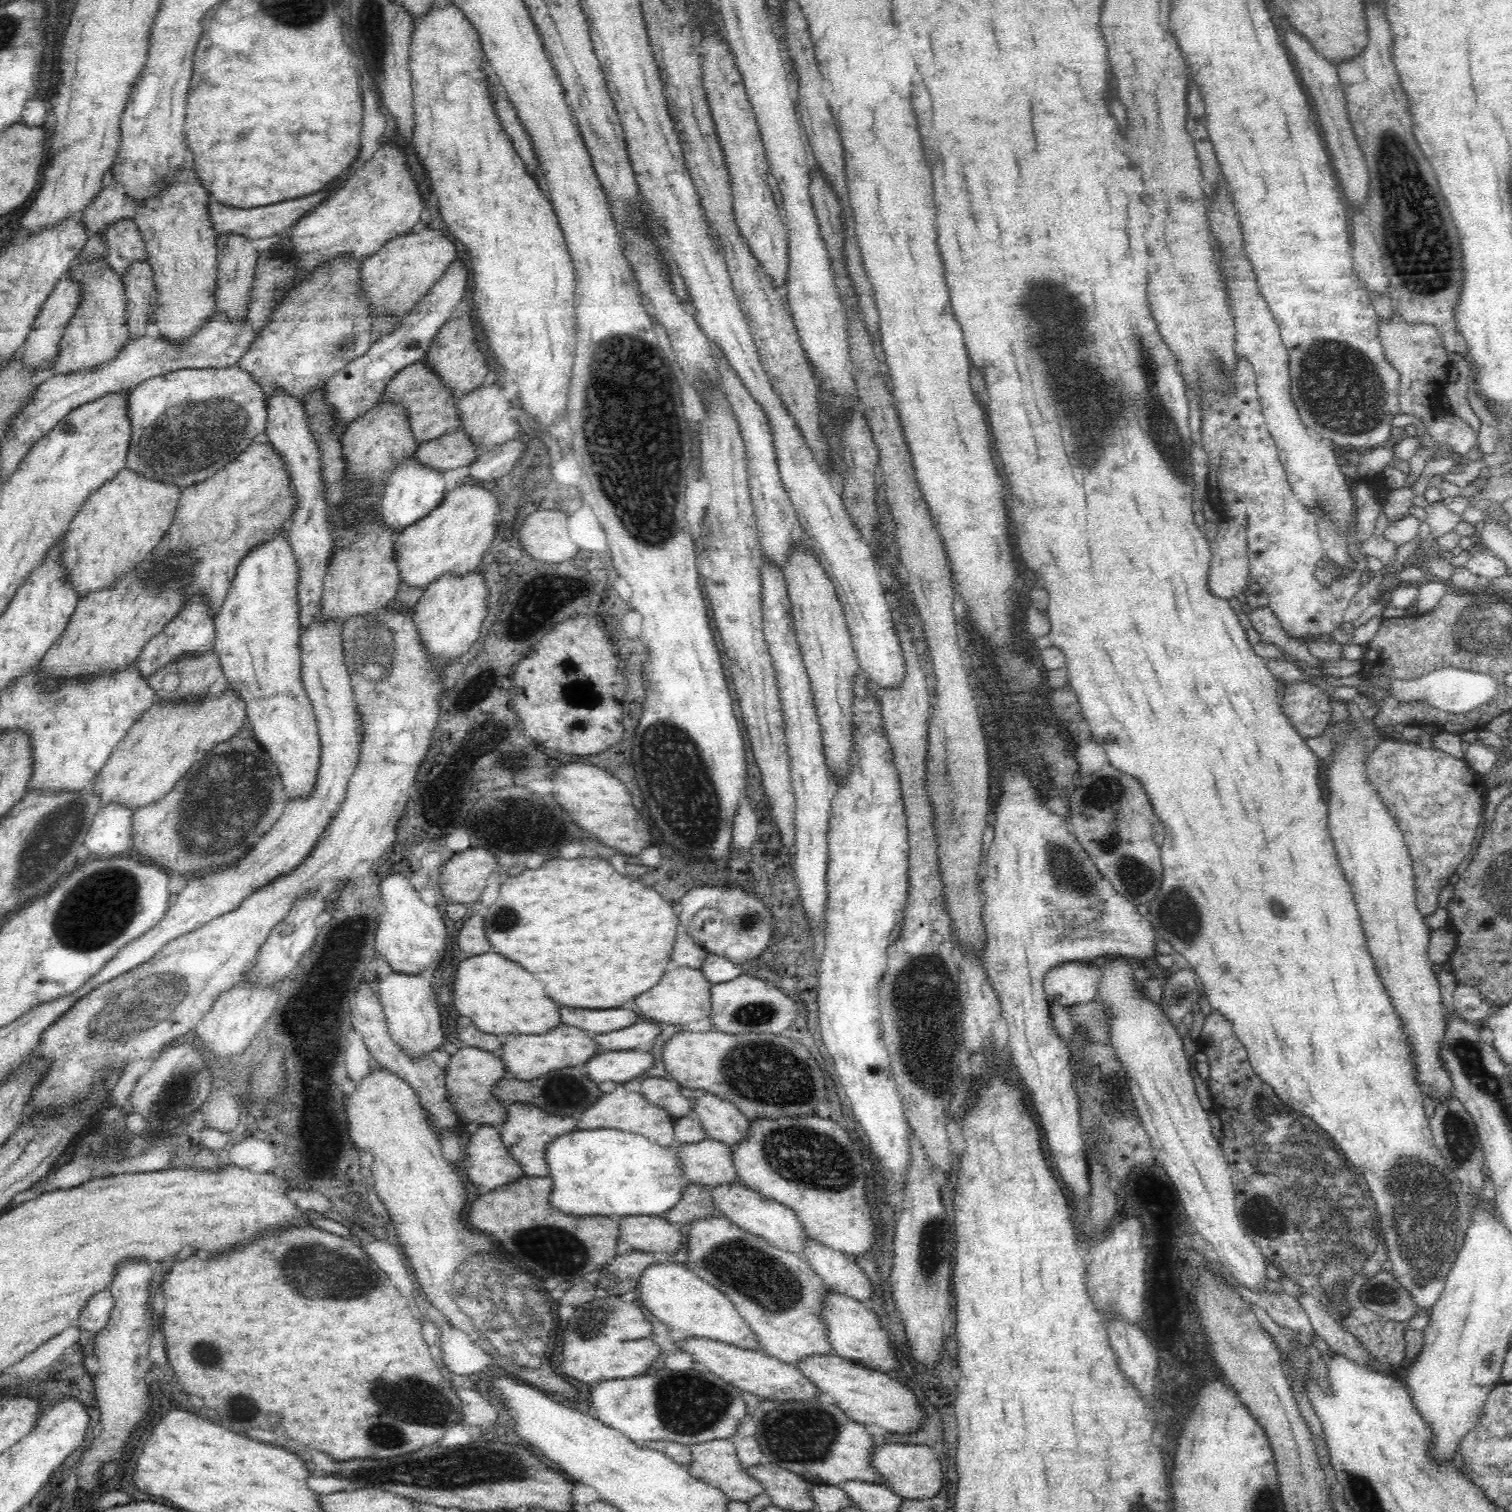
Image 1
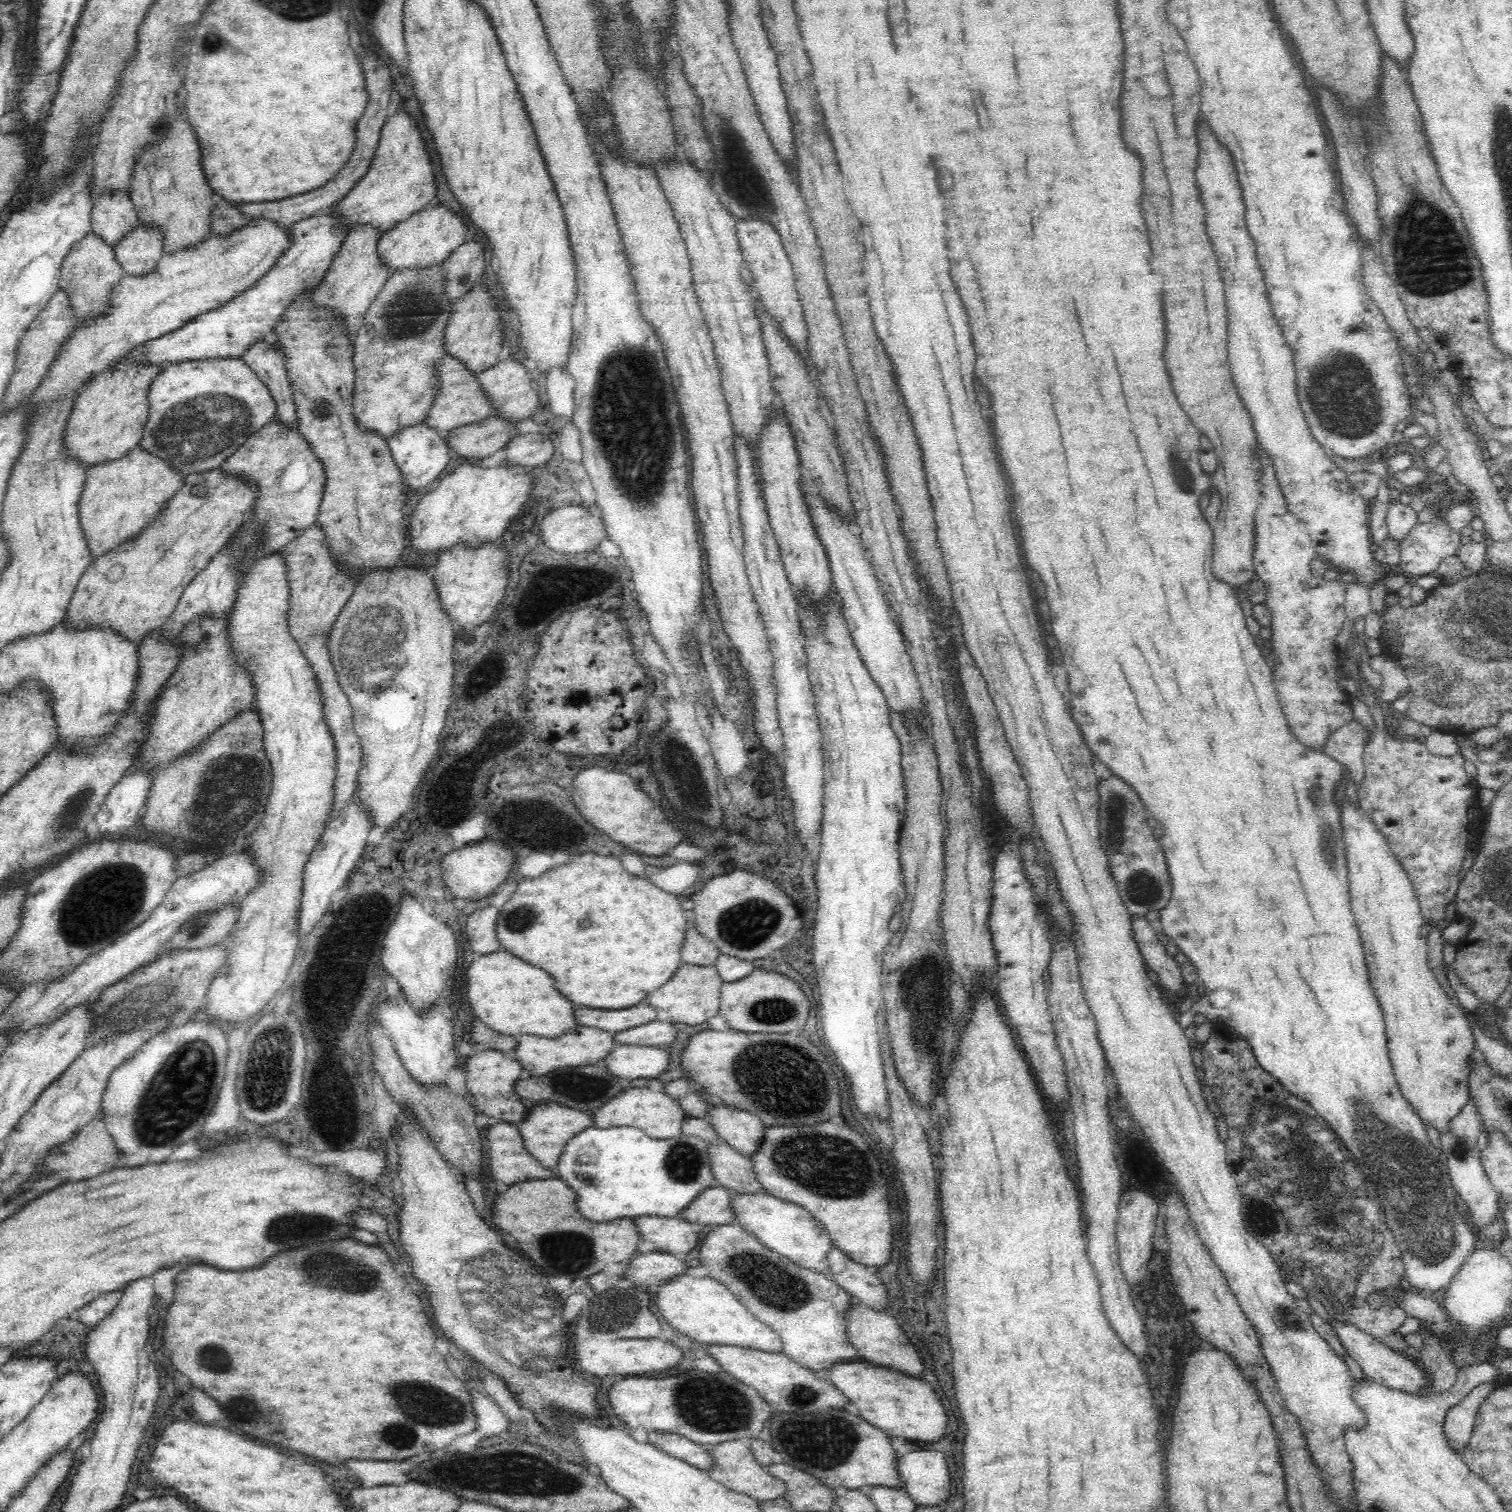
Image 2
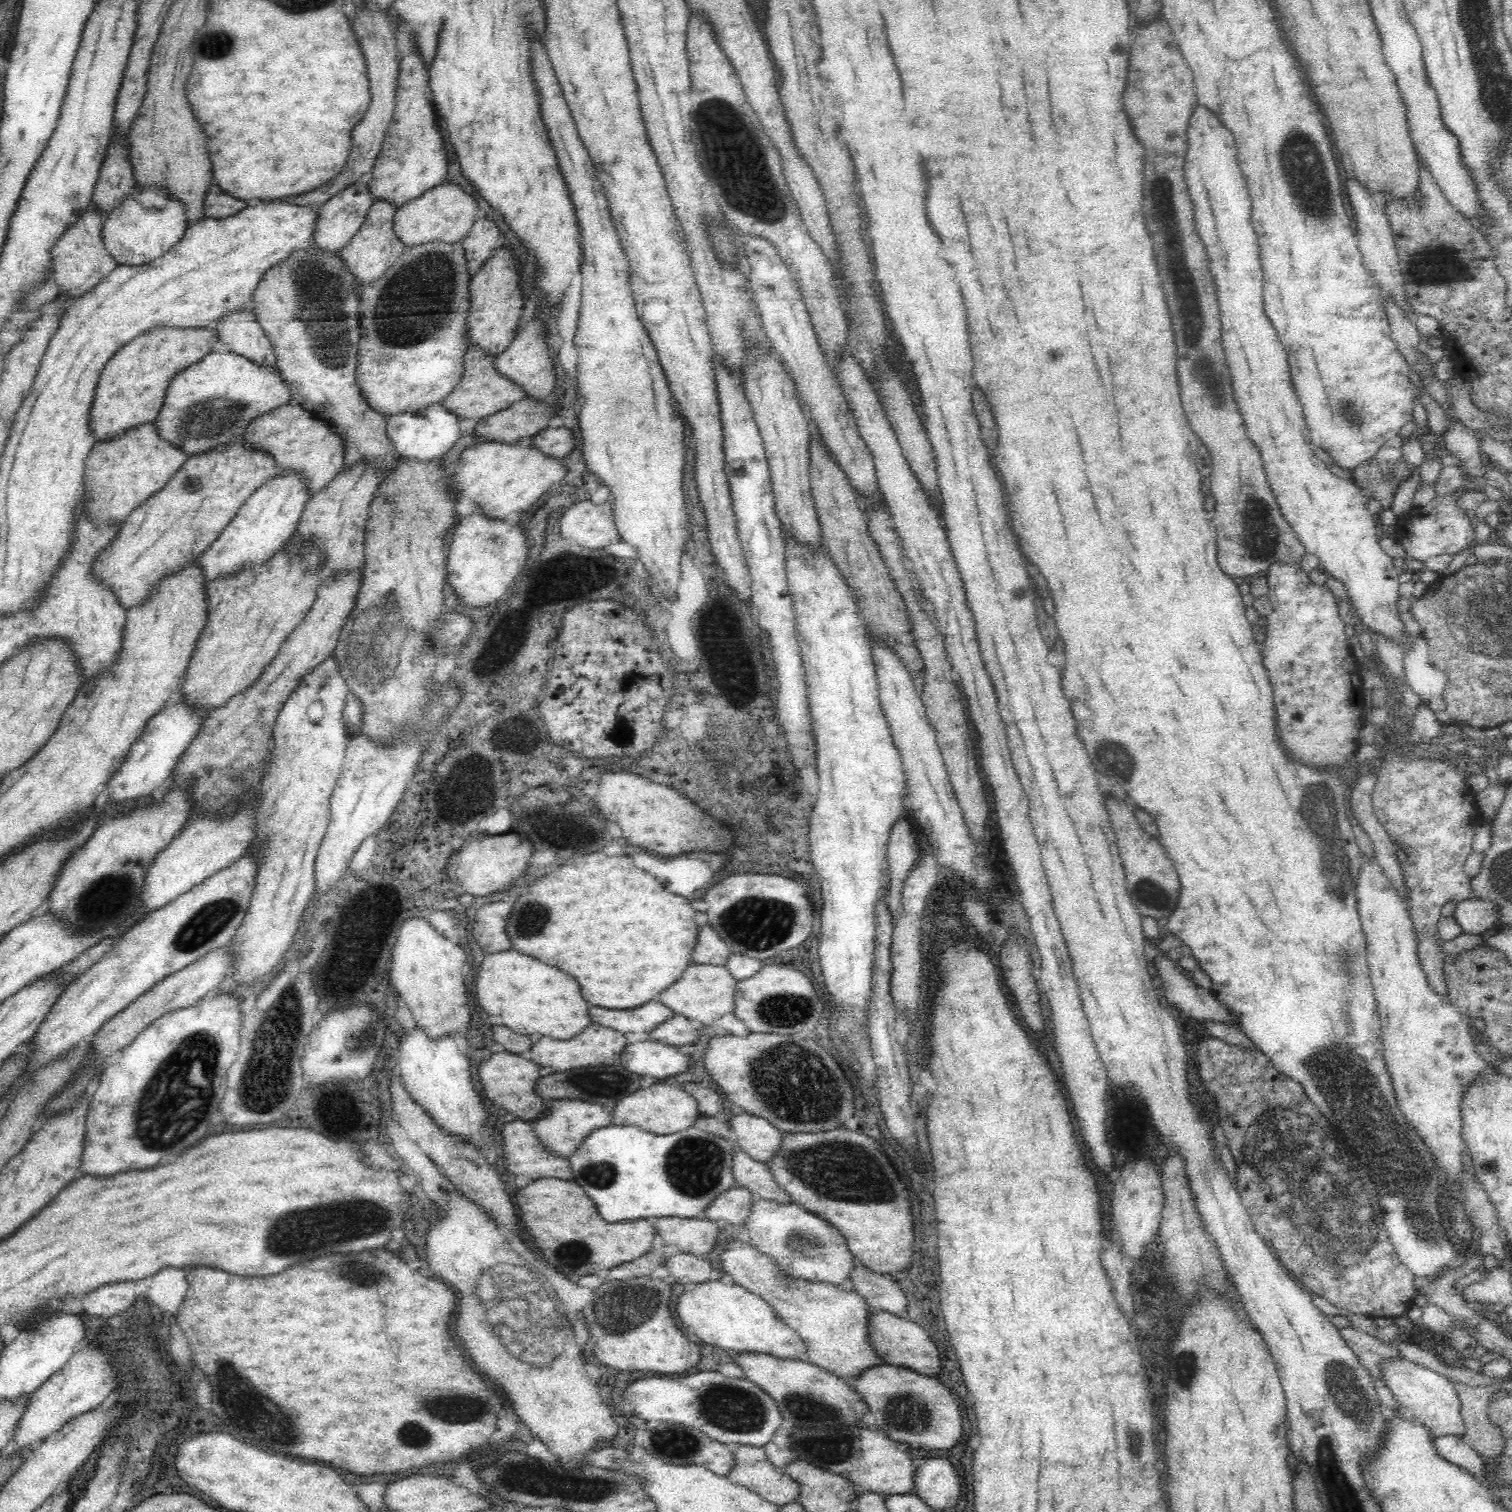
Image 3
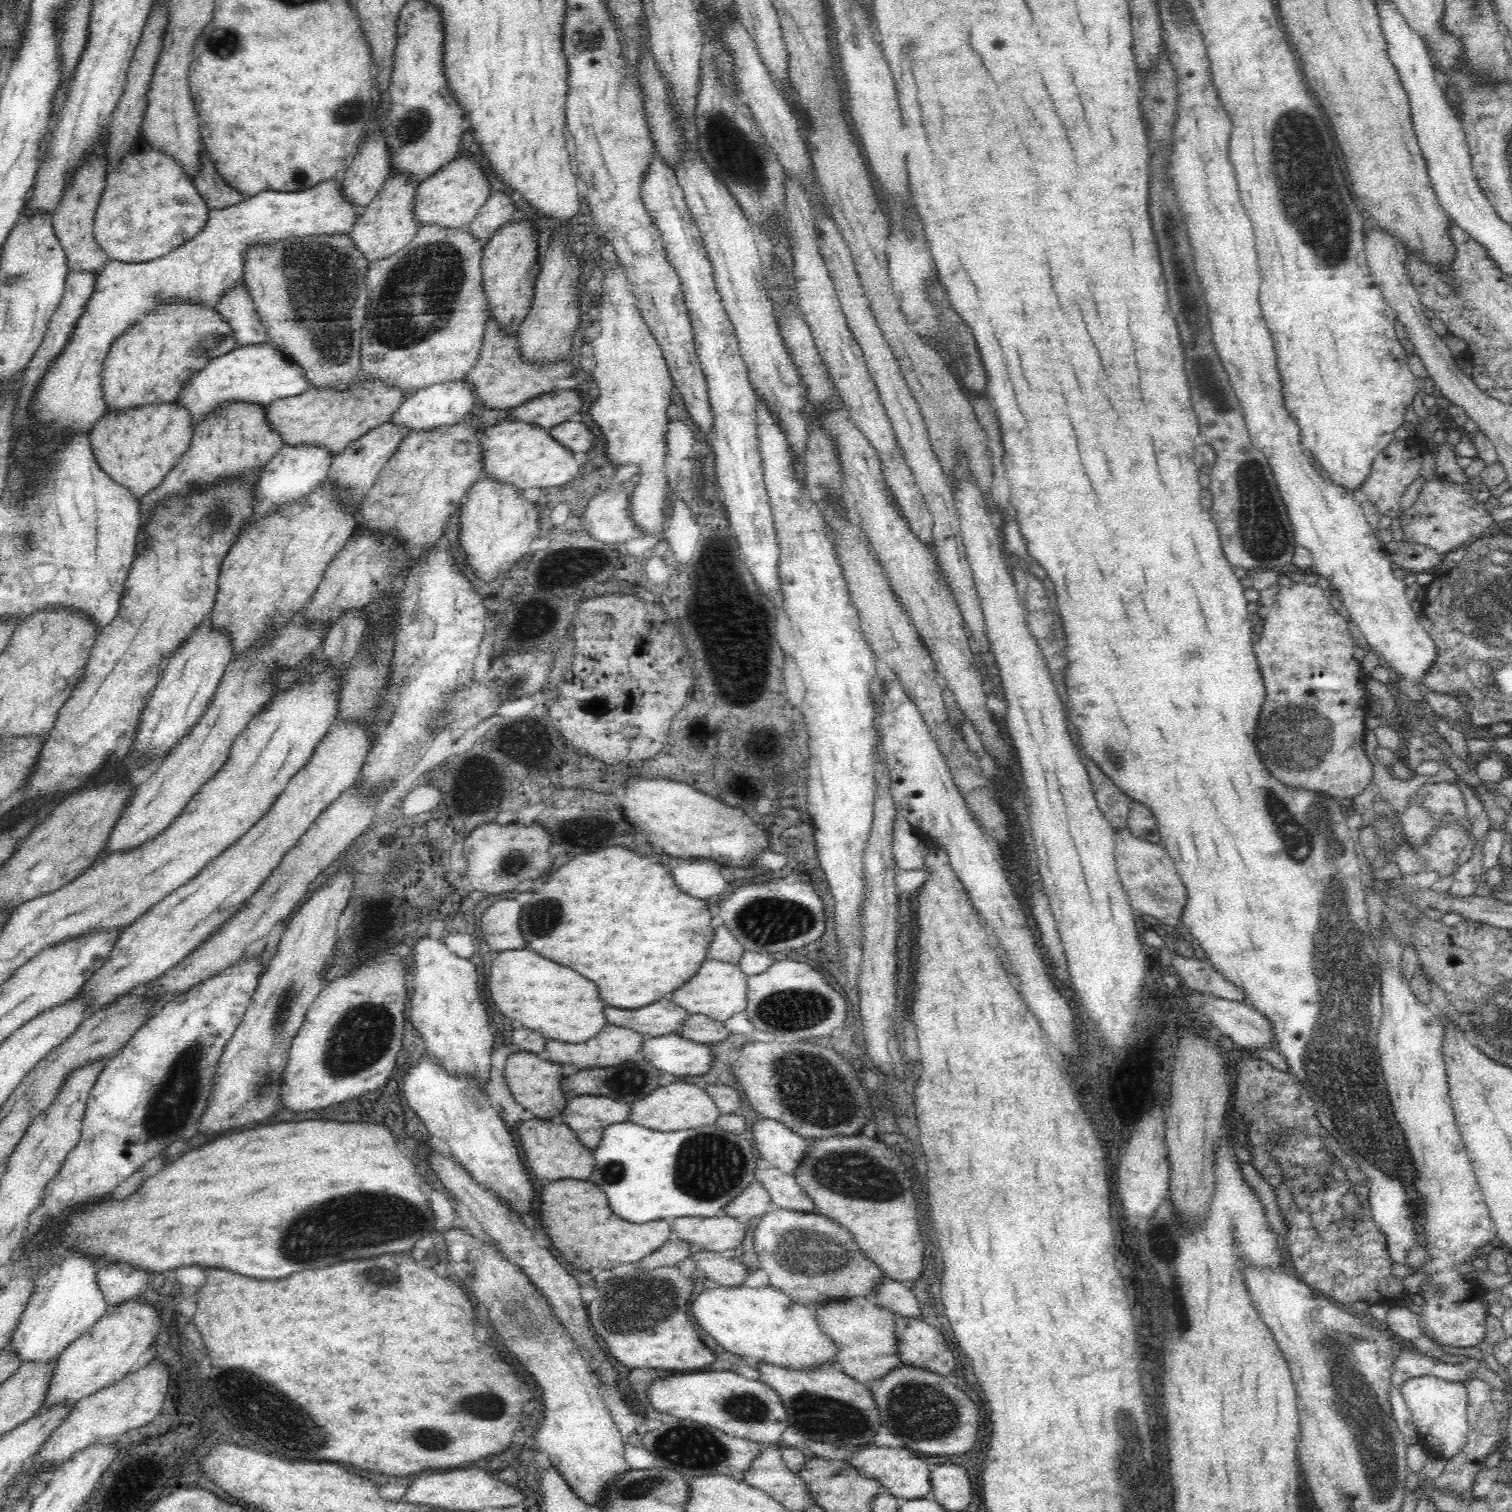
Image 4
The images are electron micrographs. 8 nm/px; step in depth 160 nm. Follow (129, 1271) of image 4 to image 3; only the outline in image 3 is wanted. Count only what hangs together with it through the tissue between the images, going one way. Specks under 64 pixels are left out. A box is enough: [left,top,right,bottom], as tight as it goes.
[75,1281,136,1319]

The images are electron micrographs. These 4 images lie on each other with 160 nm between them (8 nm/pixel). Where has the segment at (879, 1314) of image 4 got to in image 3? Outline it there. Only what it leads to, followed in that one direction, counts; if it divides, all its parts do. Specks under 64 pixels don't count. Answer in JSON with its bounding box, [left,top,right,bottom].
[718,1235,883,1382]

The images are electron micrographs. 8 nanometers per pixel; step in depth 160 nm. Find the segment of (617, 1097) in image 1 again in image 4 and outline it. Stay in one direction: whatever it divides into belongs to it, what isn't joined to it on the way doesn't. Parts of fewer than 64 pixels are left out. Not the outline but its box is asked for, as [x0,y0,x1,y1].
[626,1082,721,1132]

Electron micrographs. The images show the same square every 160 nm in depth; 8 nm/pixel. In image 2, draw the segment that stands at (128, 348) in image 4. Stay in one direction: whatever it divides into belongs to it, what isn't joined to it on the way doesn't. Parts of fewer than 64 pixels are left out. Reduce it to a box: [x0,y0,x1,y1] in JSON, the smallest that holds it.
[60,364,163,475]

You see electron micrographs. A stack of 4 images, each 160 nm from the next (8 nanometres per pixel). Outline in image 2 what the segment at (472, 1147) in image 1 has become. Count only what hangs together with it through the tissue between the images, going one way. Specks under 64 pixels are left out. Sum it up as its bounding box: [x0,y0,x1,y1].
[483,1121,556,1188]

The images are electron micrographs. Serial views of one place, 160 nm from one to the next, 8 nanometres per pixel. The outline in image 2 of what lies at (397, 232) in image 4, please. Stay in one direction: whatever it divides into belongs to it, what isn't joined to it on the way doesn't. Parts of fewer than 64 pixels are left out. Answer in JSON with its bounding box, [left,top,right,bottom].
[310,225,392,350]

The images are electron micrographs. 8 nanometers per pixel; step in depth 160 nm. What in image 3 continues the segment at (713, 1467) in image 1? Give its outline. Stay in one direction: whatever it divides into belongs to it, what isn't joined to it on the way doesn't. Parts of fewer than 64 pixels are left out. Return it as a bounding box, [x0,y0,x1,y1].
[725,1443,800,1506]

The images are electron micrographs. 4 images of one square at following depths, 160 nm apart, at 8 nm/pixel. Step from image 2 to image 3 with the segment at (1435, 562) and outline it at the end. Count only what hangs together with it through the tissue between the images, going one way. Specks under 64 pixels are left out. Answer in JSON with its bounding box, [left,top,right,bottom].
[1394,493,1474,563]

